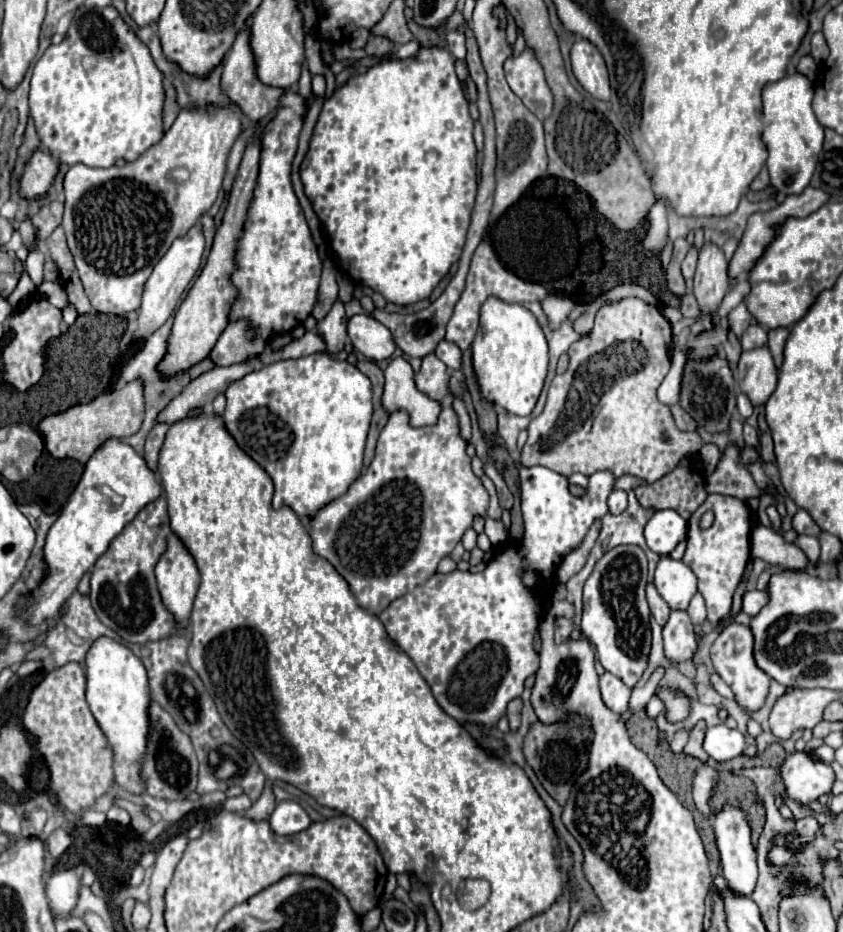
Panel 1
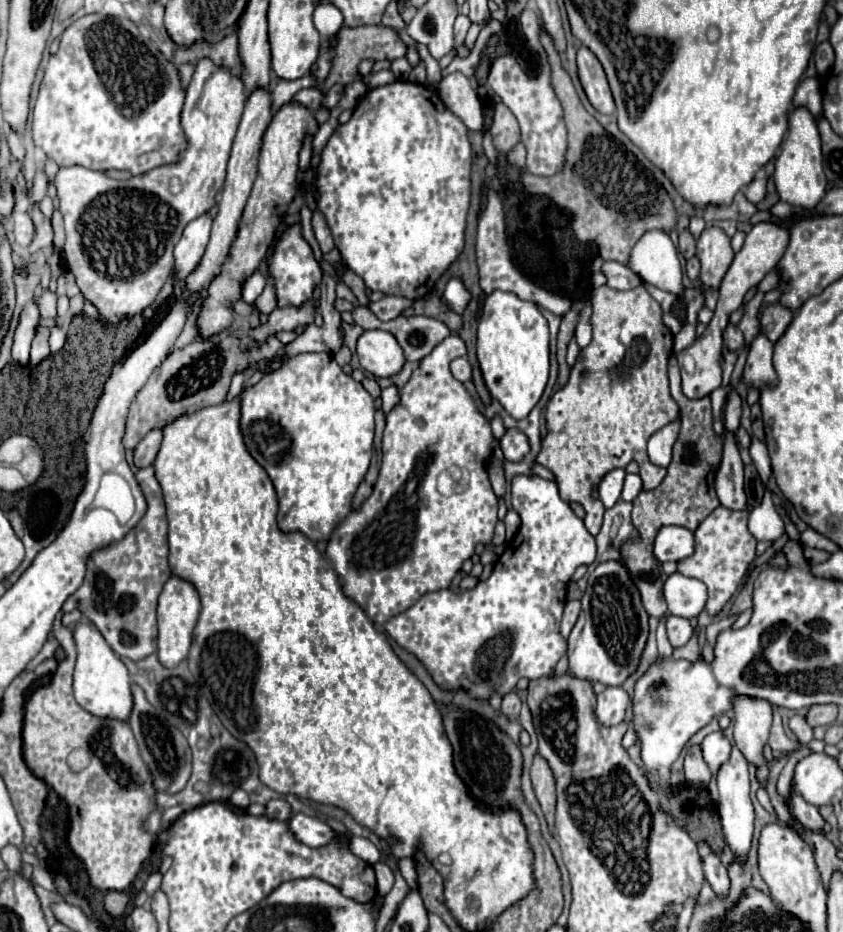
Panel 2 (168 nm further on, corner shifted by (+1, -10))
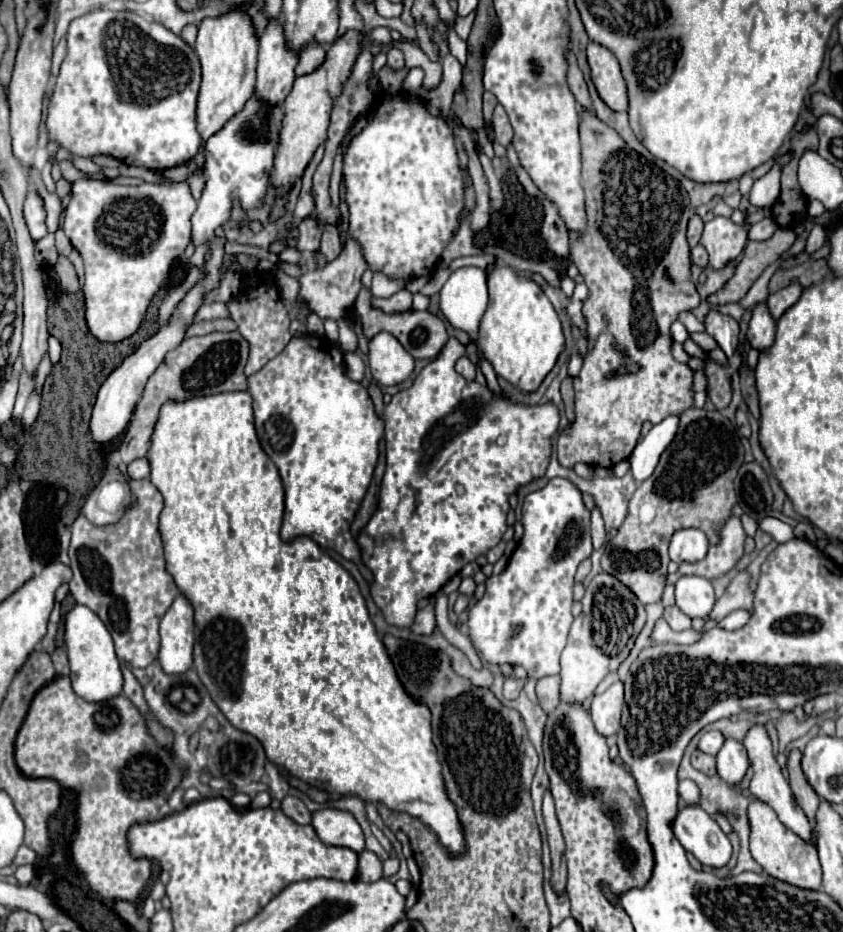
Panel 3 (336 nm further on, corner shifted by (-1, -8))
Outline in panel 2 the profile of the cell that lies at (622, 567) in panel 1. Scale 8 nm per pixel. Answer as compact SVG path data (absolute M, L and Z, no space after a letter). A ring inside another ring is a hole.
M619 560L599 564L589 576L579 620L569 634L569 674L589 682L603 682L605 686L621 686L639 664L649 634L647 618L639 590L631 582L627 568Z

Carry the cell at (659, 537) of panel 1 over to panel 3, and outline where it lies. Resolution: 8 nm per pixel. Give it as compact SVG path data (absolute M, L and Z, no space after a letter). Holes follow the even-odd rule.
M697 528L677 530L669 542L669 556L673 562L697 562L705 558L709 548L707 536Z

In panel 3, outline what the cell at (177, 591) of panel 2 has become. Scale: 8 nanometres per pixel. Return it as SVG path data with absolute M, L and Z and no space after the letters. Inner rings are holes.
M179 594L159 624L159 662L167 674L181 674L193 664L193 606Z

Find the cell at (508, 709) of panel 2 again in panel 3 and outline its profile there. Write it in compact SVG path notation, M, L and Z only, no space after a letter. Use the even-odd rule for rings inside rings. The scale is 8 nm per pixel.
M509 678L509 680L505 680L503 696L505 696L507 700L515 700L515 698L519 696L519 692L523 690L525 682L527 682L527 680L519 680L519 678Z

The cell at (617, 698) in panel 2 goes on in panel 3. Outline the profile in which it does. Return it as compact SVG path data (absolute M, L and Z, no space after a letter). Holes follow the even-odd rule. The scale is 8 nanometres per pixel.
M615 682L603 694L595 696L591 702L591 718L595 728L603 736L611 736L619 730L621 720L621 706L623 706L623 684Z

